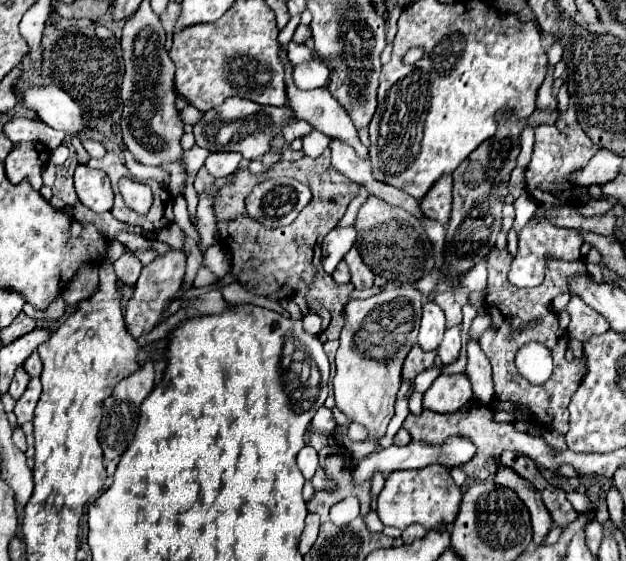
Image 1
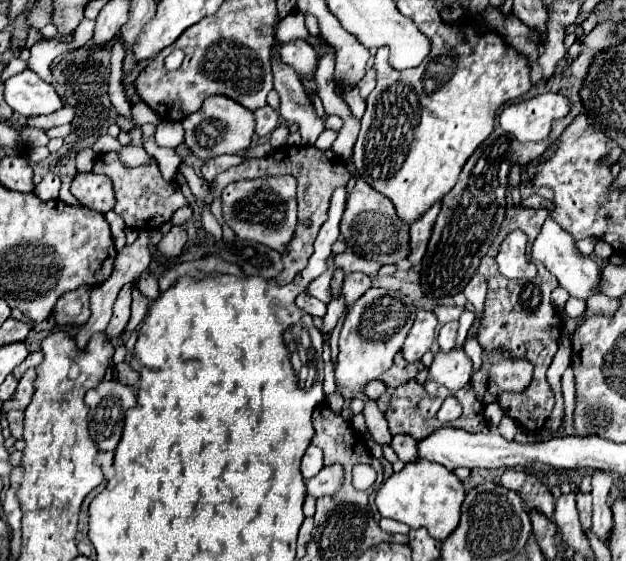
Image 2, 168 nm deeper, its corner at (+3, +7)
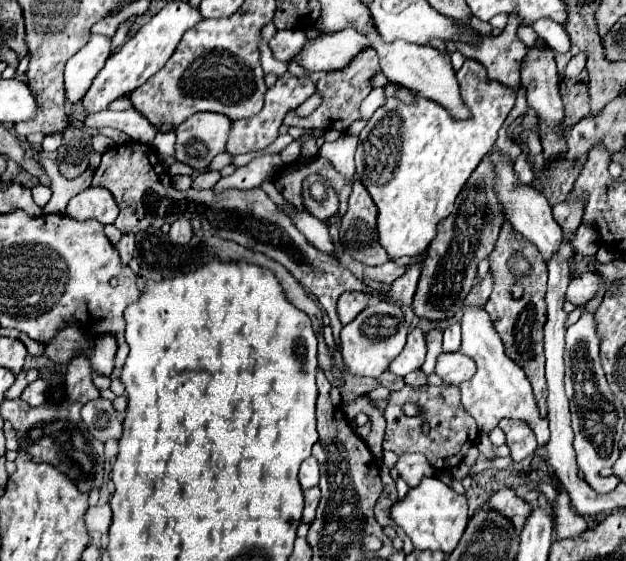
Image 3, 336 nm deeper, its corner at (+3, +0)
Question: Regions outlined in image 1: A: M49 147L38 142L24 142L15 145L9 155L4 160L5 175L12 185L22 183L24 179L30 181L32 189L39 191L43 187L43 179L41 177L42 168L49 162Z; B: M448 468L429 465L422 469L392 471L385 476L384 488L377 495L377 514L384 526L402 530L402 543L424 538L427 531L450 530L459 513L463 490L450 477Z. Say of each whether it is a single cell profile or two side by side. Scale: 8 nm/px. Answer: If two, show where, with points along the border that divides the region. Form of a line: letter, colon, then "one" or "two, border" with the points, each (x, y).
A: one
B: two, border (402, 530), (412, 523), (419, 523), (427, 530)

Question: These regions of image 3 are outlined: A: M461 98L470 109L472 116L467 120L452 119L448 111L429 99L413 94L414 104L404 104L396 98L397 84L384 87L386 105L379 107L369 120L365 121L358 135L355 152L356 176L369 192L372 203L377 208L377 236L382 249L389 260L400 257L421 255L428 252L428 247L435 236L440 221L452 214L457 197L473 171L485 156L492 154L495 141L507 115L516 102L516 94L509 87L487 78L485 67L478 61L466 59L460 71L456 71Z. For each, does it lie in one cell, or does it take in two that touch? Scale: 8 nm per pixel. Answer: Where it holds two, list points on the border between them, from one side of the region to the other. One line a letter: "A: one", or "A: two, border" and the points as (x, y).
A: one

